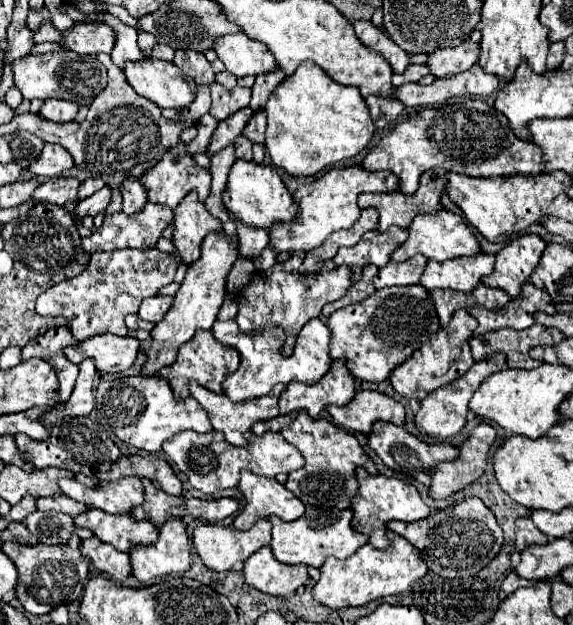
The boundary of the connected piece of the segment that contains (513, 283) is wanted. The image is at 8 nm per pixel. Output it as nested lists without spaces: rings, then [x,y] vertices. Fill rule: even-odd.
[[[522,235],[512,239],[496,255],[494,271],[490,277],[482,277],[482,283],[488,287],[504,289],[510,297],[518,297],[520,285],[526,283],[530,273],[536,269],[544,247],[546,243],[538,235]]]

